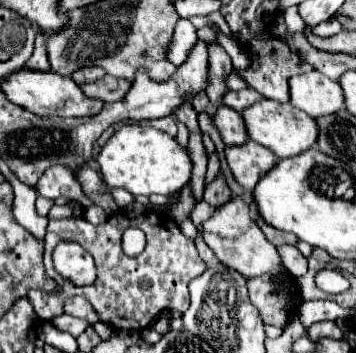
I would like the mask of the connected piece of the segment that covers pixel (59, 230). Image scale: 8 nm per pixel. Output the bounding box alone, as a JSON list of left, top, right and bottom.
[28,209,206,331]

